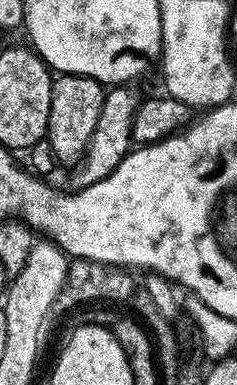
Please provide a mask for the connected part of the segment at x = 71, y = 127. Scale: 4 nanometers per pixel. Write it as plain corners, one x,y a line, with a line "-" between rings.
65,73
52,80
49,123
45,139
53,147
53,155
60,166
75,167
82,161
89,147
89,139
93,139
93,127
97,127
97,119
101,116
104,92
105,86
100,81
85,75

